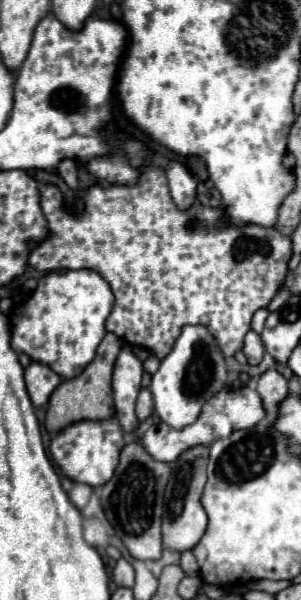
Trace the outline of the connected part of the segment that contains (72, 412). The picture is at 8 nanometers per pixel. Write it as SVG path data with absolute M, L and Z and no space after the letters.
M107 333L101 341L101 345L97 347L95 359L85 367L85 371L81 375L77 375L75 379L65 379L51 395L49 399L49 409L47 409L47 419L45 419L45 427L47 431L59 433L63 427L81 421L81 419L107 419L115 413L113 409L113 391L111 391L111 375L113 375L113 365L115 359L121 351L123 341L113 335Z

